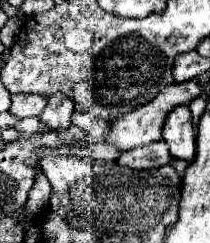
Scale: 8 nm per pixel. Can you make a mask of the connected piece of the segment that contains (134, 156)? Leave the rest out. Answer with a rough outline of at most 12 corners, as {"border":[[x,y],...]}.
{"border":[[166,142],[122,152],[118,164],[148,170],[172,160]]}

